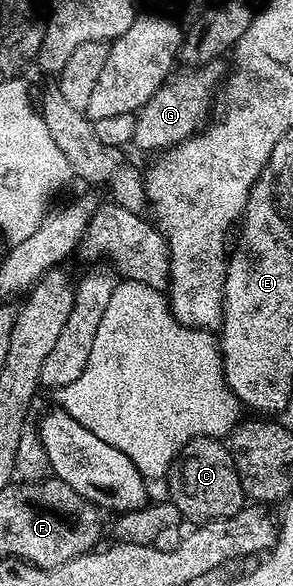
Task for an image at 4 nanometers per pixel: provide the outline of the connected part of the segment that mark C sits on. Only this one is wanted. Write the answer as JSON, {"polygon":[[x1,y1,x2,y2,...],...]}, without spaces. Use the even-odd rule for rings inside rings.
{"polygon":[[194,438,180,455,180,464,171,466,168,475,170,482,169,501,175,502,183,519,190,524,211,522,217,518,231,518,248,499,240,484,236,464,230,455,230,447,225,441,216,438]]}

